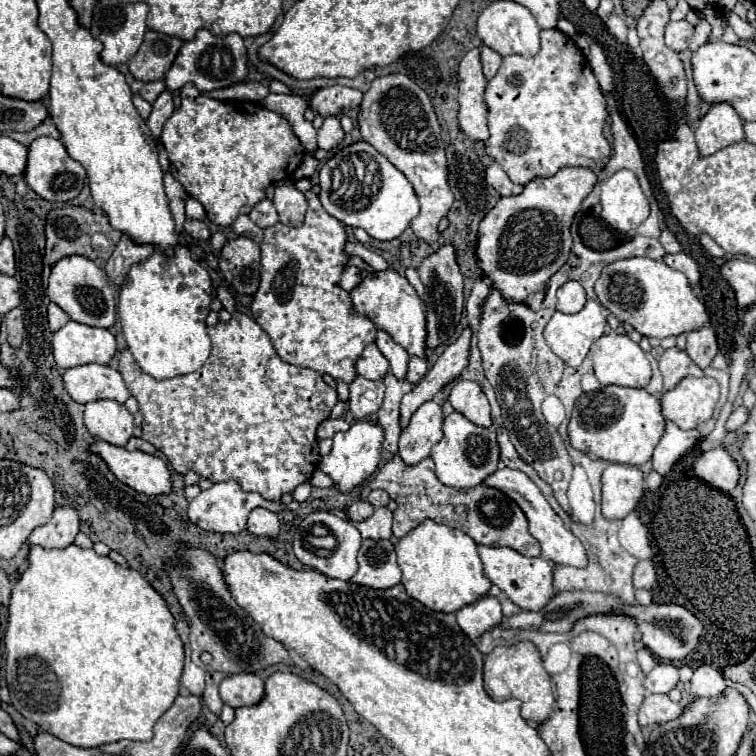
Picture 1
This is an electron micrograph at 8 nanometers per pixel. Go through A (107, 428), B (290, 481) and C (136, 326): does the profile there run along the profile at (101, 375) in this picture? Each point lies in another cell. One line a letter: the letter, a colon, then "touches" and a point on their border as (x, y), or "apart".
A: touches (105, 398)
B: touches (124, 381)
C: apart

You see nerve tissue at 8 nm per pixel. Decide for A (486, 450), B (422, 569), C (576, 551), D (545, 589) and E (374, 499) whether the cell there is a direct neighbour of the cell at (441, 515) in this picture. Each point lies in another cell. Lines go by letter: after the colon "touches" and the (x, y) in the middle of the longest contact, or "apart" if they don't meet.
A: touches (448, 484)
B: touches (443, 524)
C: touches (521, 510)
D: touches (505, 546)
E: touches (380, 489)

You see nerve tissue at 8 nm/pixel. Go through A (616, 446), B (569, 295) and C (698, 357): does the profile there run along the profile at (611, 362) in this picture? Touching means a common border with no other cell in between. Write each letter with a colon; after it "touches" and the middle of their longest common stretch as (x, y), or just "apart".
A: touches (617, 385)
B: apart
C: apart

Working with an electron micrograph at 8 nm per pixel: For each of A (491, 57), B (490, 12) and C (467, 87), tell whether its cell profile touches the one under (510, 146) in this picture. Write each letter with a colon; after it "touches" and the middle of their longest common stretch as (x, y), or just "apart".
A: touches (497, 70)
B: touches (526, 56)
C: touches (487, 111)

